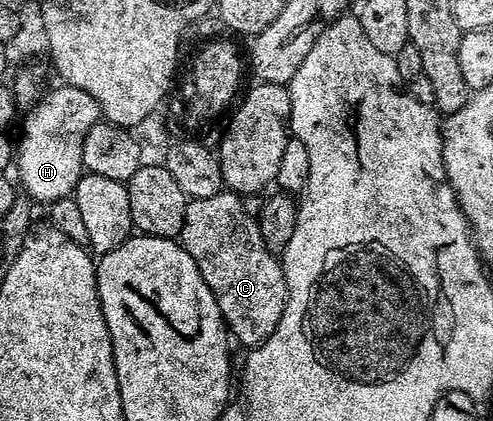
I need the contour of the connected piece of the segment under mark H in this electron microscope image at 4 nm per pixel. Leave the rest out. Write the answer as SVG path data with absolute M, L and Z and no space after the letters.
M58 84L58 87L55 88L51 94L43 93L41 97L37 99L29 107L30 115L27 116L26 119L22 122L22 139L17 139L16 142L16 166L18 162L18 178L17 181L20 183L22 181L22 186L26 189L26 194L30 198L35 198L38 202L43 202L43 204L49 204L51 202L55 202L56 200L60 200L61 198L69 198L74 193L74 189L78 187L78 181L82 179L84 173L84 167L82 165L82 149L84 148L84 136L87 134L89 130L94 126L94 123L99 121L100 115L98 112L98 105L96 104L96 100L92 100L92 96L88 96L86 92L80 92L78 88L75 86L67 86L65 84Z

